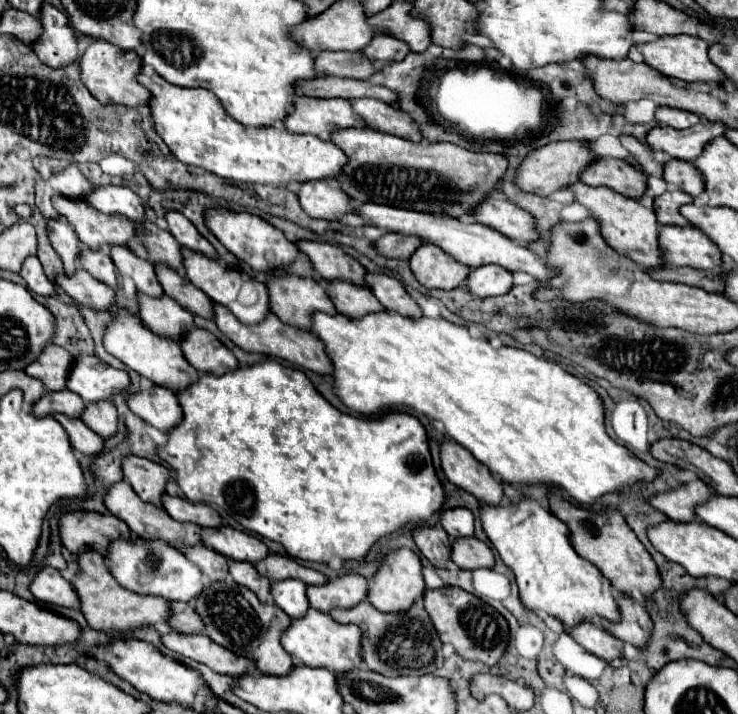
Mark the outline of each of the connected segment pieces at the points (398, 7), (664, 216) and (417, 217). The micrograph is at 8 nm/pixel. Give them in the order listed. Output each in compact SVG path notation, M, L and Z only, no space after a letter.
M394 1L388 9L368 17L368 23L376 29L382 29L382 33L392 35L400 41L406 41L410 51L426 51L430 41L430 27L426 21L412 19L410 17L412 5L406 1Z
M668 189L660 197L656 197L654 213L656 213L658 223L660 225L688 225L688 221L678 211L678 207L684 203L692 203L692 197L678 189Z
M376 203L358 205L354 213L364 221L364 225L374 225L374 227L386 229L390 233L416 233L416 237L424 237L424 243L432 243L432 245L444 249L444 253L448 253L450 257L456 257L456 261L460 261L472 269L494 263L508 271L526 271L536 281L552 279L556 275L554 271L546 269L544 259L536 257L526 247L514 243L512 239L504 237L502 233L498 233L486 225L480 225L480 223L464 223L460 219L444 217L440 213L438 215L436 213L416 213L412 209L396 209L390 205L376 205Z

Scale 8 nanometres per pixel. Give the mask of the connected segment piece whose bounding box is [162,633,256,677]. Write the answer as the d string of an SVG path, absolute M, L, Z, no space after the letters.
M168 633L162 635L162 643L184 657L190 657L198 663L208 665L212 671L230 675L230 677L242 677L244 673L250 673L256 667L256 661L250 657L240 657L222 645L216 645L208 635L184 635L184 633Z

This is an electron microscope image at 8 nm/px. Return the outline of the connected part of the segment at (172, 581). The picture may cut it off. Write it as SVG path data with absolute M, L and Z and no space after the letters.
M134 537L134 541L118 539L110 545L106 565L120 585L140 595L156 595L164 597L166 601L196 603L196 597L200 597L200 593L204 591L200 569L196 569L196 565L188 561L184 553L164 541L144 541L140 537Z

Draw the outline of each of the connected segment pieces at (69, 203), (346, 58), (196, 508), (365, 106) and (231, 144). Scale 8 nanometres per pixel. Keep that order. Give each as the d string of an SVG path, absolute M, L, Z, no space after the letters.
M54 197L56 211L62 219L74 225L80 241L90 249L100 249L106 245L122 245L126 247L134 235L134 223L126 219L124 215L104 215L92 207L88 207L84 201Z
M322 51L314 57L314 67L320 75L352 77L352 79L370 79L376 73L372 61L362 53L334 53Z
M164 495L164 509L176 521L196 523L200 527L214 527L214 529L222 527L220 515L210 505L204 505L204 503L192 503L182 497Z
M354 99L350 103L352 103L352 111L356 113L356 117L364 121L364 127L378 129L382 133L388 133L388 135L394 135L412 143L422 141L420 129L408 113L402 113L400 109L378 99Z
M140 71L136 79L150 91L148 107L156 133L172 155L186 165L196 165L224 179L244 183L288 185L294 181L334 177L346 163L346 155L334 143L320 137L290 133L282 125L266 125L260 129L240 125L226 115L216 97L206 89L180 89L164 81L158 73L146 75Z

